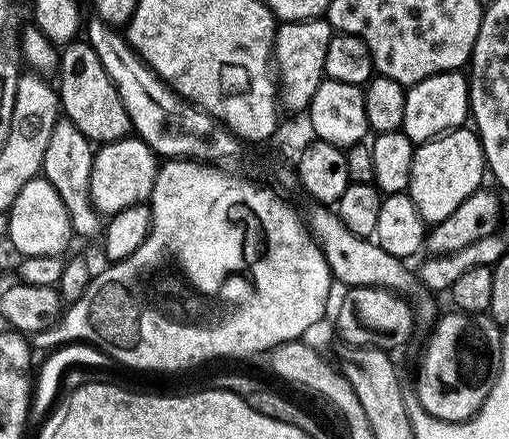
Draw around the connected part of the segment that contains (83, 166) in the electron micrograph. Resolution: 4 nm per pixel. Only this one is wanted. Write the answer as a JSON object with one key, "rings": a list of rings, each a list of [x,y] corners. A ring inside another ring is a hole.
{"rings":[[[66,119],[59,120],[49,135],[49,147],[45,147],[45,159],[41,170],[42,176],[61,195],[65,211],[71,216],[71,232],[76,238],[91,237],[100,232],[100,214],[91,204],[91,168],[95,162],[92,142],[77,127]]]}

